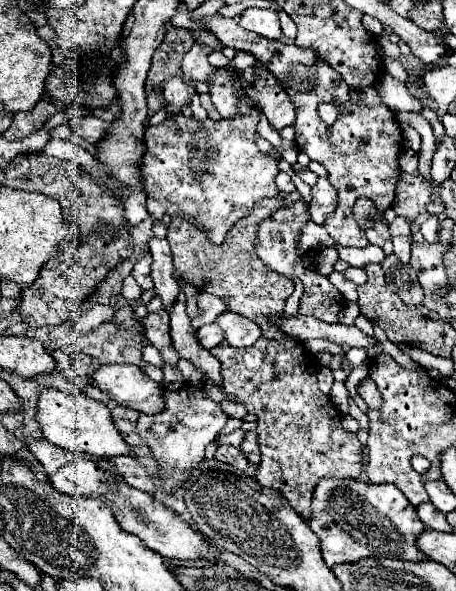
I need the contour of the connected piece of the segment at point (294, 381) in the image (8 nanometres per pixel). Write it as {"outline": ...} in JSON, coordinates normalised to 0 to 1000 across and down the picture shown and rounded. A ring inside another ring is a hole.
{"outline":[[[572,570],[559,584],[515,591],[515,587],[471,587],[467,604],[485,614],[489,635],[489,662],[507,672],[520,672],[524,682],[542,689],[546,699],[564,702],[564,736],[568,736],[568,760],[572,760],[572,783],[564,794],[559,810],[577,824],[612,827],[621,841],[638,851],[638,858],[660,868],[660,875],[682,875],[682,838],[704,807],[770,807],[787,810],[792,804],[792,750],[779,733],[757,729],[748,719],[752,702],[726,682],[726,672],[704,665],[695,655],[695,614],[686,601],[678,601],[660,577],[629,574],[629,577],[586,577]]]}

